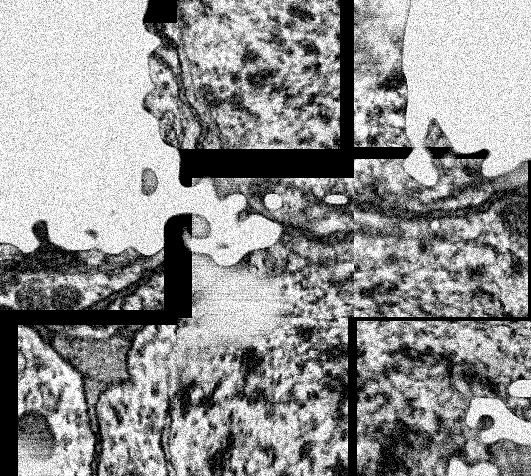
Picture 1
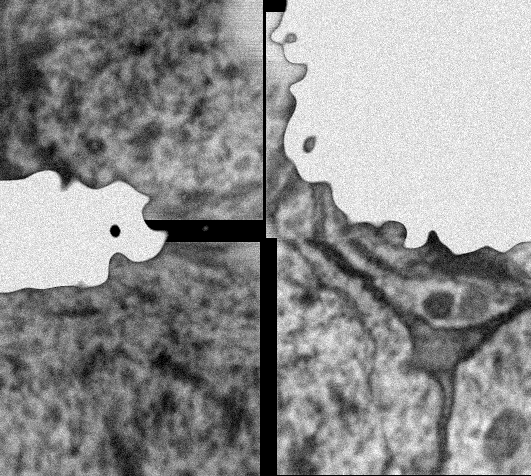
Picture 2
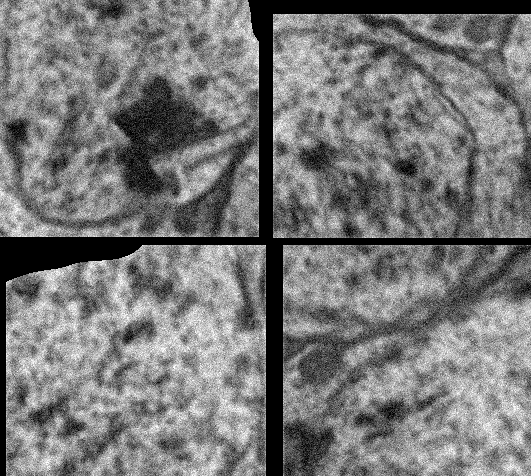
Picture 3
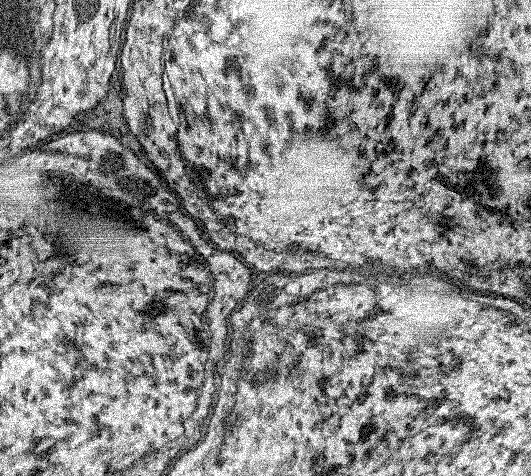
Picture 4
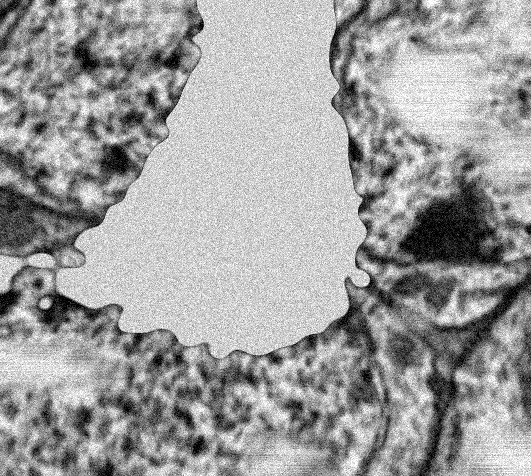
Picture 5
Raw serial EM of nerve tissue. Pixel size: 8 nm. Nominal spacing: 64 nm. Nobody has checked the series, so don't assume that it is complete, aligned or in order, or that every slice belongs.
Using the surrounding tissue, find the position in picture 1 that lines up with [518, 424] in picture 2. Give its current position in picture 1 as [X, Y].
[24, 425]

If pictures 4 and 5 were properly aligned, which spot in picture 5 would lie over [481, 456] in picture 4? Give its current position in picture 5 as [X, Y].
[74, 23]

